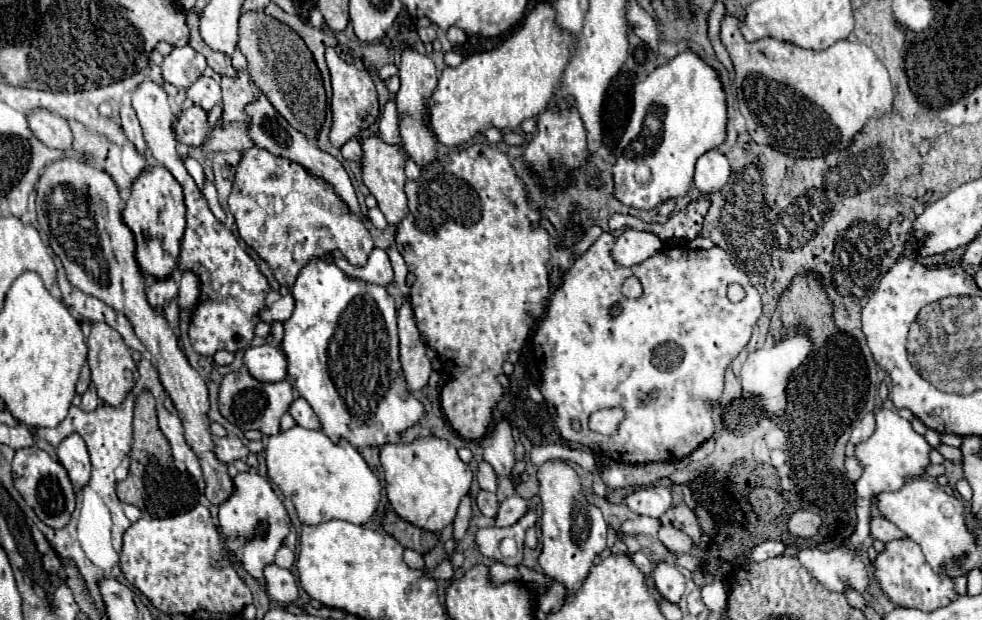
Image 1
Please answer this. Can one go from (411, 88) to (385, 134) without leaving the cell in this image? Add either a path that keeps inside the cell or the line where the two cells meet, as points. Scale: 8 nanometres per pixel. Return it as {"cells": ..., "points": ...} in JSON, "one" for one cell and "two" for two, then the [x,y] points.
{"cells":"two","points":[[394,99],[398,111],[399,131],[400,136],[402,137],[403,149]]}

